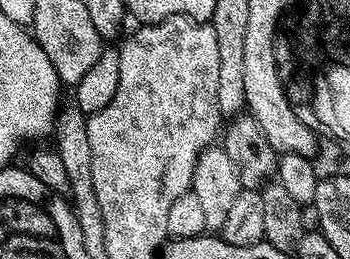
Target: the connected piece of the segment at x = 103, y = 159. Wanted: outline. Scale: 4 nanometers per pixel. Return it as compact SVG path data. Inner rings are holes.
M169 17L163 21L156 22L155 25L143 24L141 27L138 27L138 30L136 30L126 42L121 43L119 55L120 75L113 82L114 94L111 95L110 102L108 102L103 109L96 110L94 114L91 112L86 119L86 126L88 127L88 147L92 147L92 183L96 183L96 200L100 203L100 215L104 217L104 227L108 231L114 231L114 229L159 229L159 231L165 231L168 227L168 211L171 209L172 203L176 203L176 199L180 199L180 195L191 192L194 183L194 168L198 162L198 156L201 155L205 149L211 148L211 146L215 144L214 136L217 138L220 133L220 125L218 129L220 114L218 112L218 104L216 103L216 82L218 76L220 76L220 50L216 48L216 31L212 31L209 23L199 23L191 17Z

